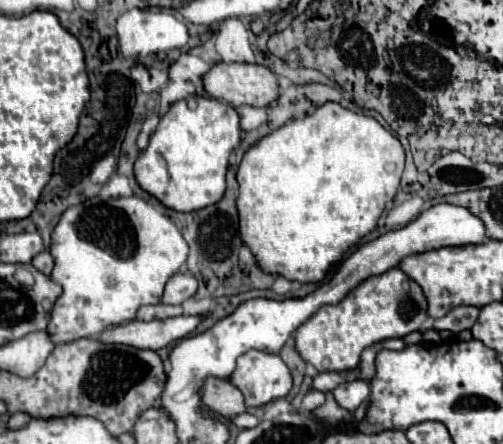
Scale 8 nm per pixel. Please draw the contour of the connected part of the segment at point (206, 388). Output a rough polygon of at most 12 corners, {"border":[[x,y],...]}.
{"border":[[208,378],[202,402],[228,420],[246,412],[242,392],[228,380]]}

